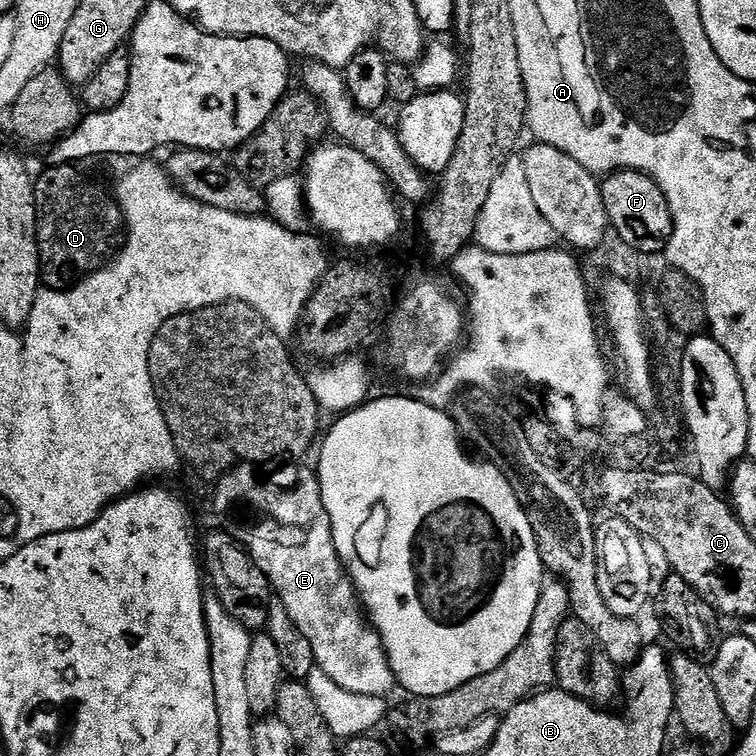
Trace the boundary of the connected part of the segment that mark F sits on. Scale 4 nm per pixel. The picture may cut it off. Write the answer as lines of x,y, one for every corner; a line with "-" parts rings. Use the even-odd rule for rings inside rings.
621,170
603,177
600,194
611,231
637,254
647,254
672,237
670,206
658,185
642,172

